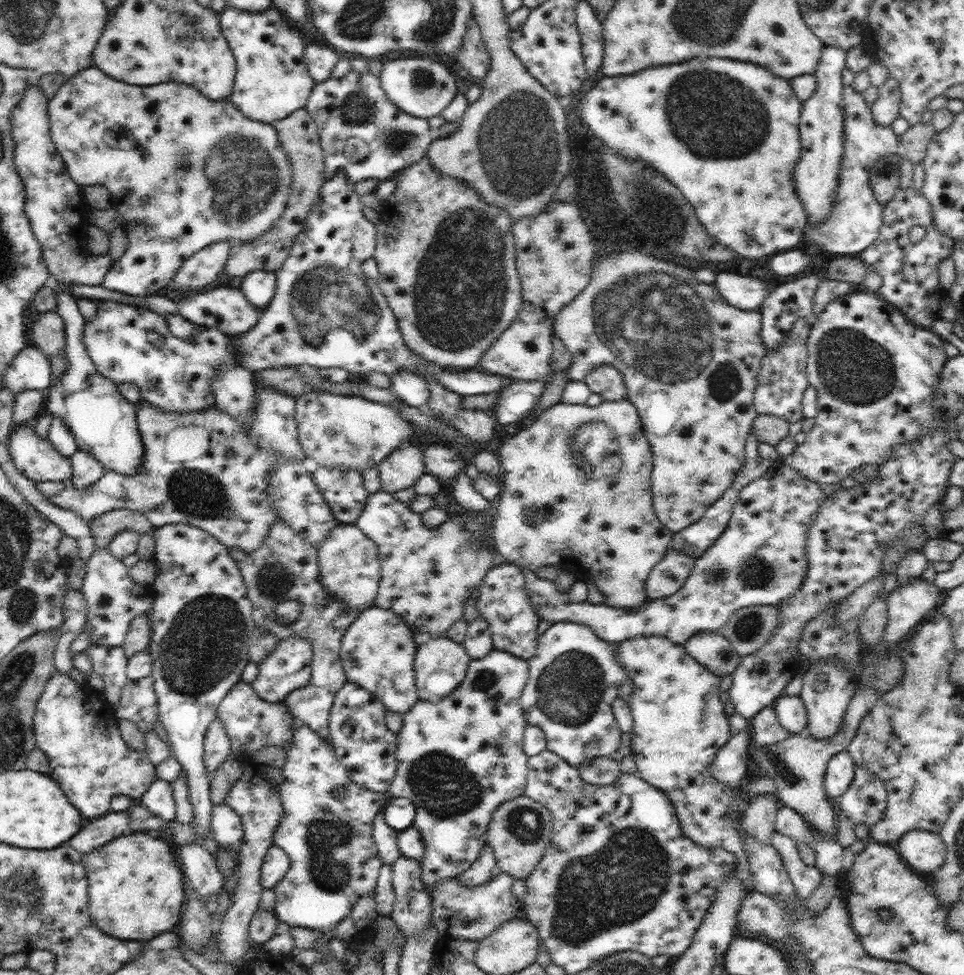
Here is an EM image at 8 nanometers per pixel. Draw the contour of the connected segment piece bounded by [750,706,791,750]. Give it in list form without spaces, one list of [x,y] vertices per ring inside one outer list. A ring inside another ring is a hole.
[[[770,706],[764,707],[757,716],[750,721],[752,742],[756,747],[769,750],[777,742],[784,740],[790,732],[780,725],[776,711]]]

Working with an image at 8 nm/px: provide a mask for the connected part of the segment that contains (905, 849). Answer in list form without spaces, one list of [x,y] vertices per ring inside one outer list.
[[[920,829],[909,830],[894,846],[909,867],[924,877],[933,876],[947,853],[939,834]]]

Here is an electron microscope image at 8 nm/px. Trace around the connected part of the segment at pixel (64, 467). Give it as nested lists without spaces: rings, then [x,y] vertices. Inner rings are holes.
[[[34,422],[14,426],[8,440],[8,450],[14,466],[34,484],[70,484],[72,468],[69,460],[54,448],[48,437],[37,435],[34,428]]]

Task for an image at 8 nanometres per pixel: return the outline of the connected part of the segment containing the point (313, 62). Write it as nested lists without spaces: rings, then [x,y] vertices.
[[[316,42],[305,47],[305,59],[310,76],[316,84],[319,84],[332,76],[334,67],[340,59],[340,53],[325,43]]]

